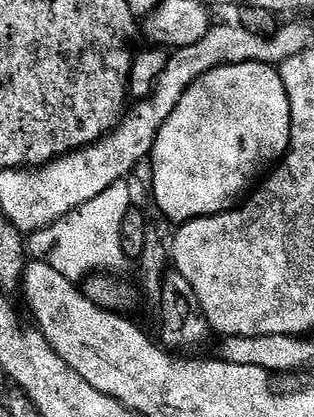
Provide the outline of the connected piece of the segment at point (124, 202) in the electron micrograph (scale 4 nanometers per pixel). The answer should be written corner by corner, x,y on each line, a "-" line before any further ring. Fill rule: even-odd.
129,175
126,182
110,185
106,193
98,193
94,201
86,201
77,211
54,221
46,229
31,232
26,239
27,254
37,263
50,264
73,281
84,281
93,273
112,273
115,267
125,265
122,229
130,204
133,208
148,209
154,203
151,186
138,176

